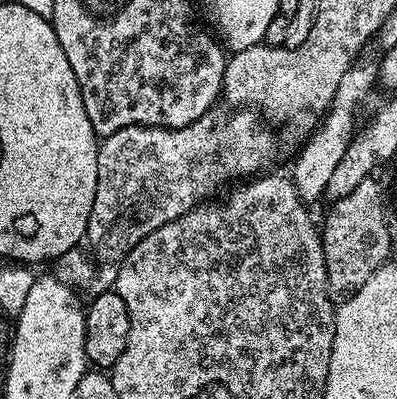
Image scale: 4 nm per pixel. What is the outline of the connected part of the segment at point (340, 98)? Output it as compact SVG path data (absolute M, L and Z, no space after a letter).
M366 56L356 60L349 70L345 70L341 83L337 85L337 94L333 94L333 102L323 113L315 131L306 137L304 144L307 145L300 150L299 157L295 160L295 172L293 171L295 188L299 191L299 197L305 202L324 199L329 178L333 170L337 170L337 162L345 158L345 150L351 144L351 138L357 130L355 115L359 112L359 103L362 102L363 96L369 95L374 88L377 88L379 60L376 57Z

